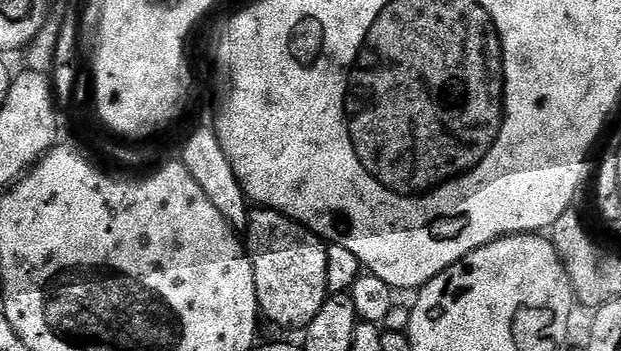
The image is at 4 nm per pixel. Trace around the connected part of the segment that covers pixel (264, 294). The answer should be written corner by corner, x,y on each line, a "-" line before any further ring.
254,209
244,232
244,246
256,281
261,318
286,331
305,332
328,298
327,244
284,213

